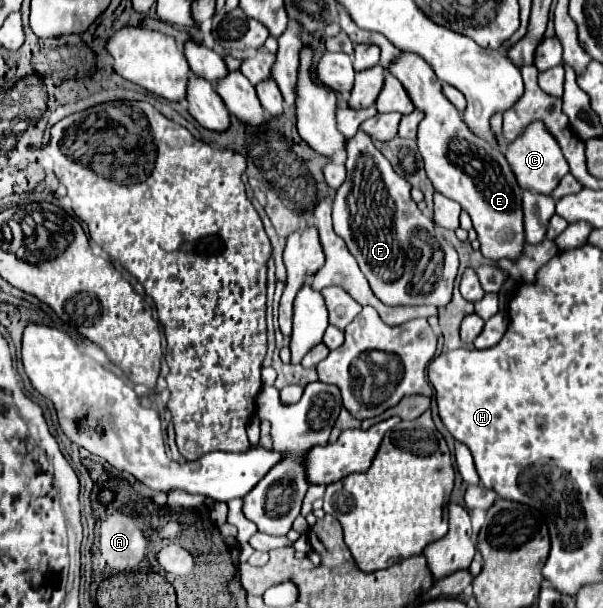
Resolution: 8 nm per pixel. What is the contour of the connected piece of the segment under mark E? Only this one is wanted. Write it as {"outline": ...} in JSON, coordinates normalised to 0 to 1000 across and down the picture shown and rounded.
{"outline":[[[665,87],[665,94],[645,110],[672,150],[678,153],[688,179],[705,186],[695,202],[692,238],[698,242],[698,258],[705,268],[708,291],[715,294],[721,314],[758,331],[768,347],[778,350],[784,373],[791,380],[798,416],[828,429],[834,423],[857,426],[871,390],[867,390],[867,347],[864,347],[864,308],[837,262],[837,252],[811,232],[798,232],[761,192],[761,183],[745,173],[745,163],[731,153],[731,133],[698,94],[685,87]]]}

